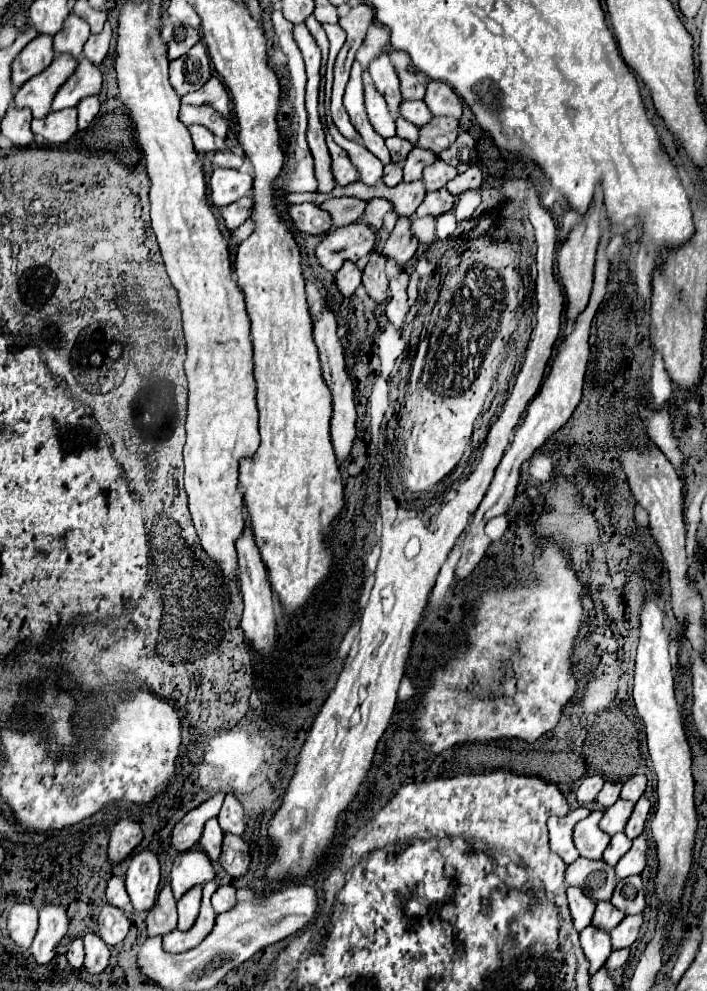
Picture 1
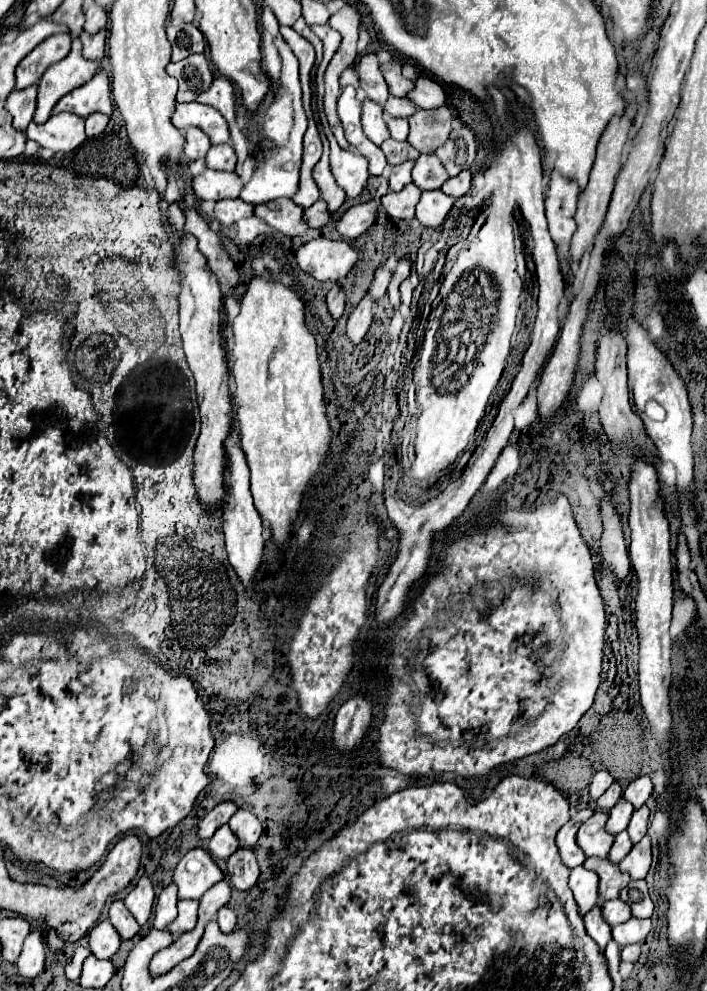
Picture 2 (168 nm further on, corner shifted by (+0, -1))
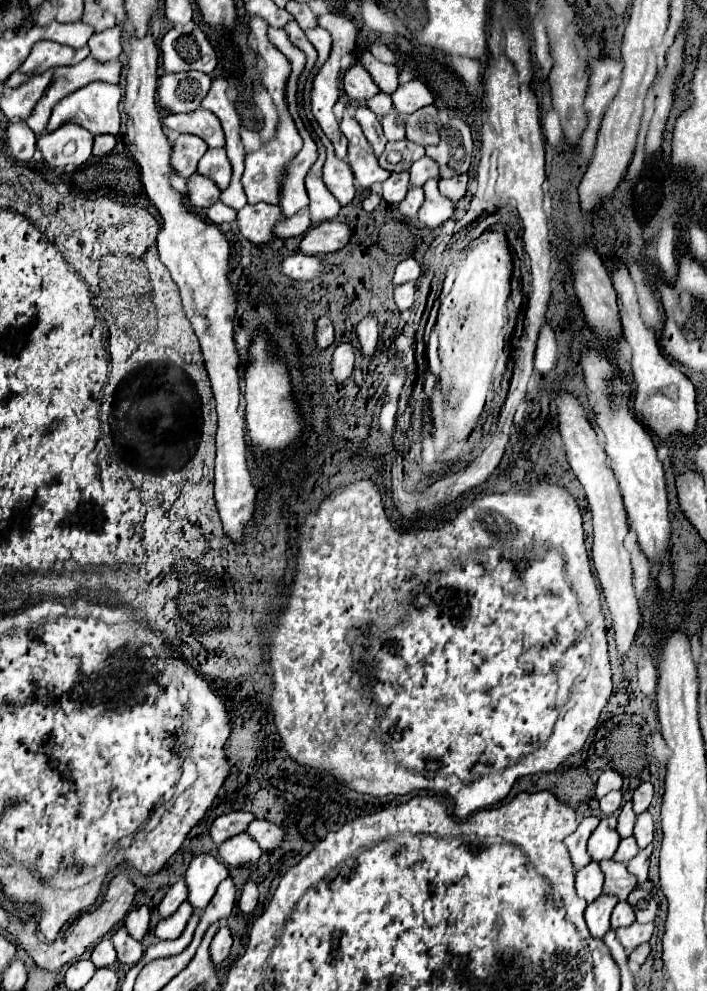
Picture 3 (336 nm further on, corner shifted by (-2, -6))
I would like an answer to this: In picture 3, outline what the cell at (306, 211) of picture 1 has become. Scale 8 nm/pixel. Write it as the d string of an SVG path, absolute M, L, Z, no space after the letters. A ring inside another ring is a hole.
M259 202L259 204L247 204L237 212L237 226L239 232L253 244L265 244L273 238L273 226L283 220L281 208Z

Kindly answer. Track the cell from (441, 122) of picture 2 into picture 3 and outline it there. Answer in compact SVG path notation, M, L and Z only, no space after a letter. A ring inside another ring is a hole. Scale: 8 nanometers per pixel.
M425 106L413 112L405 122L407 140L413 140L421 146L431 146L439 142L439 130L441 130L441 122L435 106Z

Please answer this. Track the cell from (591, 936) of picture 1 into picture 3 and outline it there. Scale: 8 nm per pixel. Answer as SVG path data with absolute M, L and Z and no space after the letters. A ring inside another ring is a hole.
M601 894L595 902L591 902L585 910L585 920L589 926L589 932L593 938L603 938L605 932L609 930L609 918L611 918L611 910L615 908L617 898L609 896L609 894Z

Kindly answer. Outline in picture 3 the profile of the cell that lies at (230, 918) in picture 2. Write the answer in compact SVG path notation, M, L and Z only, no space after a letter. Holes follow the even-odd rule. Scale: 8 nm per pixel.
M223 922L221 928L219 928L219 932L215 934L215 938L213 938L213 942L211 942L211 948L209 948L209 954L211 954L211 962L213 962L213 966L219 966L219 964L229 956L231 944L233 944L231 932L229 932L229 928L227 928L225 922Z

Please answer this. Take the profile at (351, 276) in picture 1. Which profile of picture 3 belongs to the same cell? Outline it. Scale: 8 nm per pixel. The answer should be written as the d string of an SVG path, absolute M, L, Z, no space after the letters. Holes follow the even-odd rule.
M323 316L317 320L317 328L315 328L315 342L319 348L327 348L333 342L333 322Z

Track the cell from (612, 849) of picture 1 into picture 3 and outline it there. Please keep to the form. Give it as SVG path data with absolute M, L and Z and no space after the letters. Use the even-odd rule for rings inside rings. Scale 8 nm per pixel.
M629 836L629 838L623 838L623 840L621 840L621 844L619 844L613 860L617 860L617 862L629 862L637 852L639 852L637 842L635 842L633 836Z

